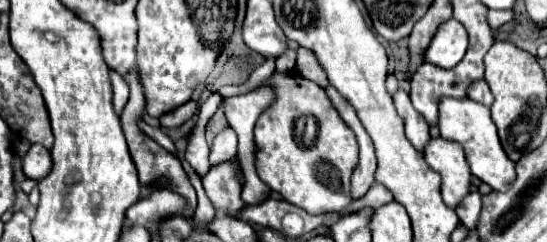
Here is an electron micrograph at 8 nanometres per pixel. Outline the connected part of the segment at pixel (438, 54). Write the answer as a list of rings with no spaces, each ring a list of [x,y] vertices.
[[[450,19],[436,29],[436,35],[424,51],[424,63],[432,63],[440,69],[452,69],[460,63],[466,49],[468,33],[464,31],[464,25],[456,19]]]

